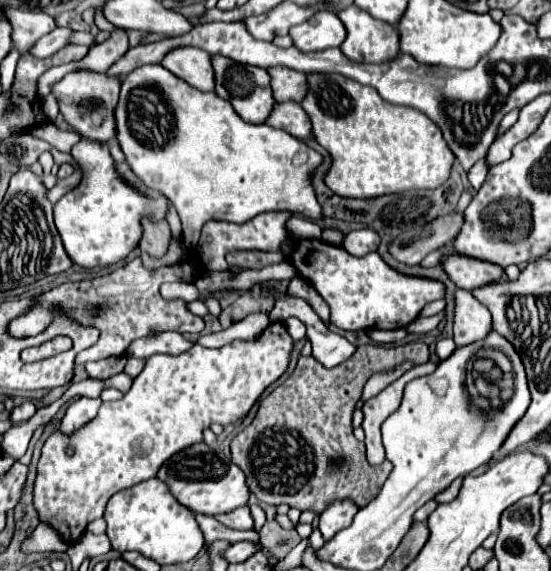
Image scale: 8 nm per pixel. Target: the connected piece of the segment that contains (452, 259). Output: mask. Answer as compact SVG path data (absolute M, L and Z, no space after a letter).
M457 252L443 256L441 268L447 272L447 276L457 288L465 288L465 290L473 290L491 280L503 278L503 268L499 264L491 264L491 262L457 254Z

